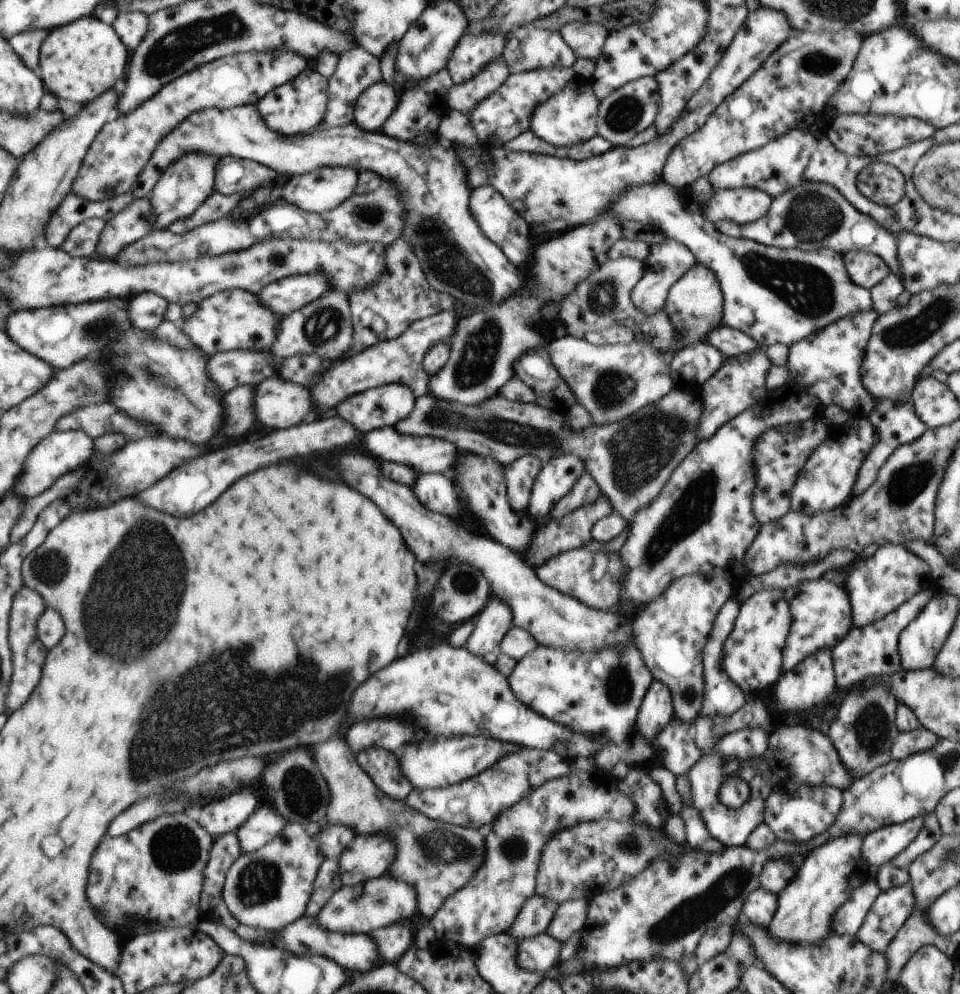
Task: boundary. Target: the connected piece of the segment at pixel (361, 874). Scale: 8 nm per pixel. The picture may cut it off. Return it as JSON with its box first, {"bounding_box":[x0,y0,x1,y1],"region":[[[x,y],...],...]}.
{"bounding_box":[340,834,397,886],"region":[[[359,834],[340,857],[341,880],[344,886],[363,885],[389,872],[397,856],[395,842],[381,834]]]}

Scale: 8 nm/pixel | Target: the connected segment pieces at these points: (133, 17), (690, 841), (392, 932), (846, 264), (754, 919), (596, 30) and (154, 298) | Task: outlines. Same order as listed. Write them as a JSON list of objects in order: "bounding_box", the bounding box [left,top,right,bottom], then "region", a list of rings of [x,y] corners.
[{"bounding_box":[112,11,150,53],"region":[[[140,11],[121,12],[112,26],[132,53],[150,31],[150,16]]]},{"bounding_box":[679,802,723,854],"region":[[[681,802],[679,817],[683,820],[685,828],[685,844],[693,850],[703,853],[717,854],[723,850],[723,845],[719,840],[715,840],[706,832],[705,824],[699,816],[699,812],[693,806],[685,806]]]},{"bounding_box":[368,923,414,964],"region":[[[394,923],[368,933],[379,944],[382,964],[397,963],[414,946],[413,934],[411,928],[403,923]]]},{"bounding_box":[841,251,890,290],"region":[[[848,251],[841,253],[843,268],[849,280],[870,290],[875,284],[890,275],[890,266],[881,257],[873,253]]]},{"bounding_box":[740,887,777,928],"region":[[[758,887],[747,896],[746,903],[743,904],[740,914],[749,924],[769,928],[776,906],[777,896],[763,890],[762,887]]]},{"bounding_box":[559,22,607,60],"region":[[[567,22],[559,28],[559,36],[580,58],[596,60],[601,54],[607,30],[600,24],[593,22]]]},{"bounding_box":[128,293,169,331],"region":[[[157,293],[139,294],[128,302],[130,320],[136,328],[155,331],[162,327],[169,304],[169,301]]]}]

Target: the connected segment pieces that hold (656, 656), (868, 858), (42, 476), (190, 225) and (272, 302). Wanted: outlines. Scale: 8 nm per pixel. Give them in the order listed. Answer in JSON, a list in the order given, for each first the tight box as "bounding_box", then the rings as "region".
[{"bounding_box":[630,573,733,722],"region":[[[694,573],[681,576],[667,584],[662,595],[655,596],[639,609],[630,629],[634,646],[642,656],[646,668],[657,682],[670,690],[673,712],[679,722],[695,721],[702,708],[705,694],[702,652],[709,642],[718,612],[730,599],[733,583],[723,576]]]},{"bounding_box":[862,816,923,867],"region":[[[919,816],[869,832],[862,837],[863,860],[869,867],[879,867],[889,863],[914,841],[921,826],[923,826],[923,817]]]},{"bounding_box":[17,430,95,498],"region":[[[69,430],[69,432],[54,431],[47,438],[43,438],[35,449],[29,454],[25,464],[25,470],[17,482],[17,492],[22,498],[34,498],[49,490],[53,484],[58,483],[61,476],[70,474],[82,465],[88,464],[95,454],[95,439],[83,430]]]},{"bounding_box":[168,191,244,234],"region":[[[216,191],[205,200],[201,208],[197,208],[196,212],[193,212],[191,216],[187,216],[187,219],[177,220],[177,222],[169,226],[168,230],[174,234],[186,234],[209,222],[221,220],[221,218],[233,213],[235,208],[239,208],[244,198],[241,194],[229,196]]]},{"bounding_box":[258,274,331,317],"region":[[[325,274],[293,275],[278,282],[269,284],[258,294],[259,302],[271,308],[277,316],[285,317],[301,310],[323,296],[323,292],[331,289]]]}]

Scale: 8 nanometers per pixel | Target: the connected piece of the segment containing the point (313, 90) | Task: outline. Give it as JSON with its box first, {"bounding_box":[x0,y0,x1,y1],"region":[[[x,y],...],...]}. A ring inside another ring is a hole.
{"bounding_box":[257,65,330,136],"region":[[[311,65],[291,82],[279,86],[276,90],[271,90],[263,100],[259,100],[257,110],[263,116],[267,126],[278,134],[284,136],[308,134],[324,122],[323,118],[326,119],[329,92],[330,80],[324,78],[314,65]]]}

